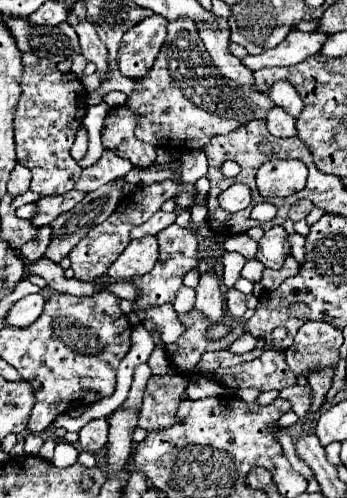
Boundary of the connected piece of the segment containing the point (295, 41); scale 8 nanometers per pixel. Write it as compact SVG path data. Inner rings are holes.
M292 29L280 45L276 45L274 49L268 49L262 55L246 55L242 59L242 63L246 67L250 67L252 71L258 71L262 67L276 67L276 65L296 65L296 63L320 53L326 39L328 39L328 35L318 29L310 31L310 33Z

